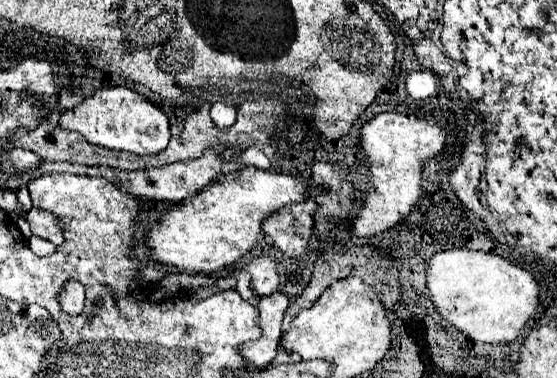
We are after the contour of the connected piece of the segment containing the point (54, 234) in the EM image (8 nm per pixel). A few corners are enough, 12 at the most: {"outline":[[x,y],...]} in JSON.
{"outline":[[33,208],[27,218],[31,234],[63,244],[55,216]]}

